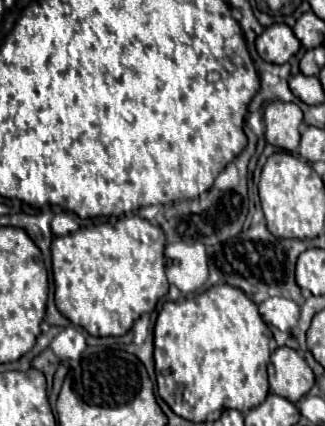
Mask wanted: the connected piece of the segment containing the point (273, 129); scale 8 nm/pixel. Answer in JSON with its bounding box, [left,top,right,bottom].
[265,100,303,152]

